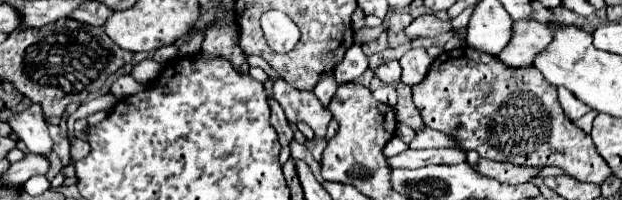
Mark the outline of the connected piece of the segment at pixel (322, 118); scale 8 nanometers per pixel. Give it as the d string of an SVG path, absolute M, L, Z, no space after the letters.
M283 79L275 81L273 91L275 91L275 99L283 107L289 123L305 121L315 131L315 141L325 137L331 115L319 103L319 99L315 99L313 91L297 91L295 87L289 87L289 83L285 83Z

